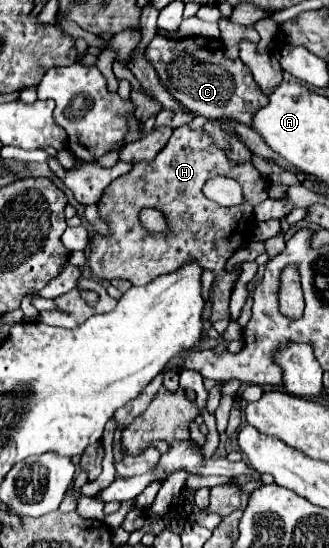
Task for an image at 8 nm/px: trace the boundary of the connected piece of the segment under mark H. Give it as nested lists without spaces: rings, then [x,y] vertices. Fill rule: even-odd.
[[[182,125],[172,133],[168,145],[164,145],[156,159],[152,159],[150,163],[134,163],[130,173],[118,177],[116,181],[112,181],[112,185],[108,185],[98,211],[110,227],[110,235],[94,235],[88,265],[100,279],[110,281],[114,277],[120,277],[128,279],[132,285],[146,285],[160,275],[180,269],[180,265],[196,261],[202,269],[214,271],[210,323],[228,319],[228,301],[238,273],[236,269],[226,271],[226,261],[246,245],[248,217],[252,215],[252,207],[266,199],[268,181],[262,179],[260,171],[252,163],[230,161],[204,129],[190,129],[188,125]],[[216,175],[236,179],[242,185],[246,201],[238,207],[222,207],[206,199],[202,185]],[[146,207],[154,207],[166,217],[166,231],[148,233],[146,229],[142,229],[138,213]]]

